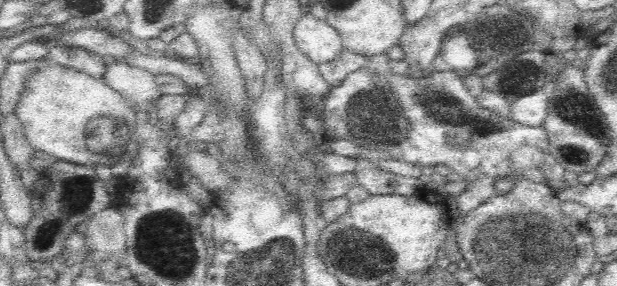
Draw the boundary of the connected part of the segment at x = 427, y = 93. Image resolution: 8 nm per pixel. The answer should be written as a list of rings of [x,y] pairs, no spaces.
[[[344,49],[334,60],[318,64],[318,68],[321,78],[330,88],[338,86],[348,74],[362,67],[386,76],[403,114],[410,120],[411,130],[398,145],[393,145],[383,156],[420,168],[443,165],[452,169],[454,178],[468,183],[468,191],[458,205],[458,214],[461,217],[496,195],[494,185],[497,179],[514,178],[518,175],[518,169],[511,159],[514,150],[530,144],[538,146],[542,155],[550,158],[548,134],[543,126],[533,128],[519,125],[519,122],[502,118],[492,110],[483,108],[477,98],[469,94],[464,80],[456,72],[434,72],[426,78],[412,78],[406,73],[394,73],[390,62],[387,53],[367,57]]]

